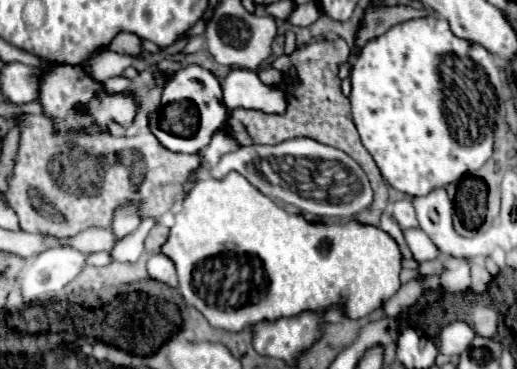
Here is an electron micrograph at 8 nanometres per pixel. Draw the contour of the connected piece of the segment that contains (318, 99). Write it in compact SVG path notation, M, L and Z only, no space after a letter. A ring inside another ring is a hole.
M343 38L337 40L313 40L311 44L303 48L295 48L291 54L281 54L273 60L271 68L279 70L283 74L283 84L279 86L285 92L285 98L289 100L289 108L277 116L269 116L265 112L257 110L247 110L247 108L235 108L229 112L229 134L239 142L239 146L251 146L251 144L279 144L289 138L297 136L309 136L315 138L323 144L335 146L349 154L361 168L367 172L373 192L375 192L375 202L369 210L363 210L355 218L363 224L379 224L381 212L387 208L387 182L383 180L377 164L373 162L371 154L363 148L359 134L355 130L355 124L351 120L351 108L349 100L341 92L341 80L337 76L339 64L349 60L349 46Z

